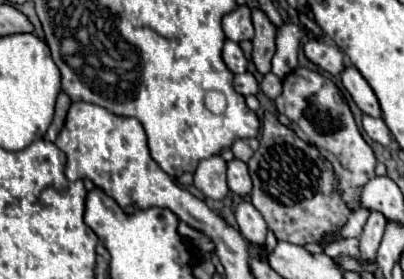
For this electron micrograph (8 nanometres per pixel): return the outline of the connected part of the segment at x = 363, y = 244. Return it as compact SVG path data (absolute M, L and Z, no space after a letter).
M370 212L370 218L368 218L364 232L360 236L360 258L362 258L362 262L374 262L376 260L376 250L380 246L384 228L386 228L384 216L380 212Z

